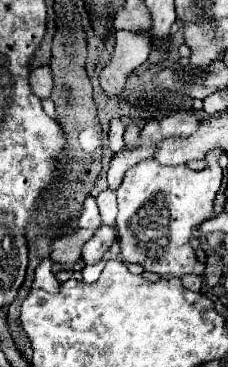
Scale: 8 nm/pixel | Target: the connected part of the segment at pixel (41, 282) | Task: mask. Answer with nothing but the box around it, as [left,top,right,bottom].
[32,259,60,293]

